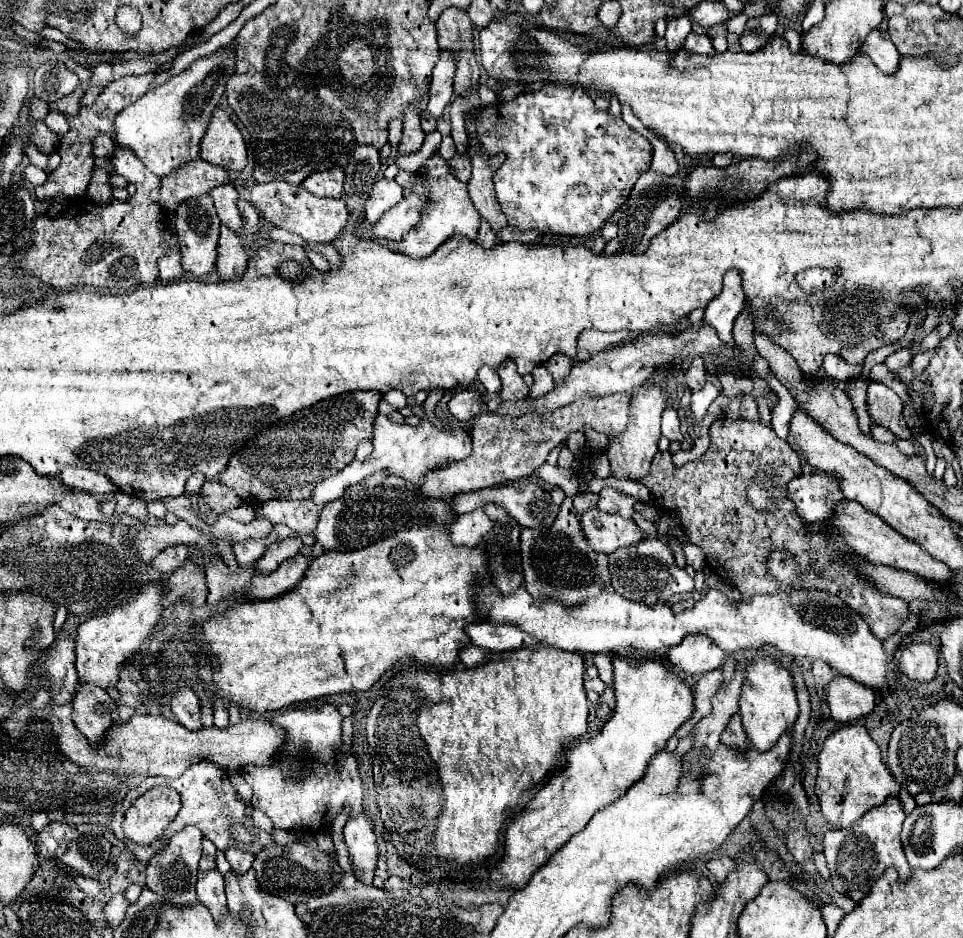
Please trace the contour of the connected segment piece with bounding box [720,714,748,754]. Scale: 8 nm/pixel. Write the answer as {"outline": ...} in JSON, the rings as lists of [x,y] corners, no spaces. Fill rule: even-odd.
{"outline":[[[734,714],[730,724],[726,726],[726,730],[722,732],[722,740],[720,740],[724,746],[744,754],[748,750],[748,738],[744,736],[744,730],[742,730],[742,722],[740,722],[740,714]]]}

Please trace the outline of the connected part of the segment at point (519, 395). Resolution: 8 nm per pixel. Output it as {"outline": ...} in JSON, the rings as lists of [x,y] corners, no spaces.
{"outline":[[[506,360],[500,364],[498,376],[502,380],[502,390],[500,390],[502,400],[524,400],[524,398],[528,398],[530,388],[522,380],[522,376],[516,372],[516,364],[512,360]]]}

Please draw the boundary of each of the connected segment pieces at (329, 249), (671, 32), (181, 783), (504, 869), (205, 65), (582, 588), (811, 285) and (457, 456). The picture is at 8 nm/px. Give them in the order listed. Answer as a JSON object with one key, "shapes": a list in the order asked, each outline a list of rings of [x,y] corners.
{"shapes":[[[[310,244],[310,248],[316,250],[316,252],[320,252],[320,254],[324,254],[324,258],[330,262],[330,266],[338,268],[338,266],[342,264],[342,256],[340,256],[340,252],[334,248],[334,244]]],[[[680,16],[676,20],[668,20],[668,28],[666,28],[666,42],[668,42],[668,52],[674,54],[678,48],[682,48],[684,38],[692,32],[692,24],[688,20],[688,16]]],[[[198,762],[192,764],[180,778],[164,778],[164,784],[170,788],[176,788],[182,796],[182,808],[178,812],[178,816],[174,818],[174,822],[168,826],[166,836],[162,836],[156,844],[150,846],[132,846],[132,856],[140,862],[148,862],[160,848],[164,848],[168,844],[168,838],[174,832],[180,832],[180,828],[186,828],[190,824],[194,824],[196,828],[202,830],[204,838],[208,838],[218,850],[226,850],[228,846],[234,844],[234,840],[228,840],[228,826],[232,822],[245,823],[247,828],[253,826],[252,818],[246,816],[246,802],[242,802],[242,798],[238,796],[238,792],[234,790],[234,786],[230,784],[228,774],[224,770],[220,770],[216,764],[212,762]]],[[[614,656],[612,666],[616,692],[614,716],[604,724],[596,738],[580,740],[570,746],[566,752],[566,768],[552,776],[536,798],[530,800],[510,824],[506,830],[504,856],[500,864],[492,872],[478,870],[492,890],[524,888],[530,876],[544,866],[548,858],[570,840],[570,836],[586,828],[596,812],[614,804],[634,782],[644,776],[654,754],[664,750],[674,732],[692,718],[694,692],[692,686],[680,678],[676,668],[666,668],[662,660],[634,656]]],[[[220,48],[214,54],[198,58],[188,70],[170,78],[164,86],[146,92],[116,116],[116,148],[130,148],[158,176],[168,176],[176,168],[182,168],[182,164],[200,158],[200,140],[232,72],[234,52]]],[[[543,464],[535,475],[544,482],[559,487],[565,492],[566,500],[560,506],[558,518],[550,528],[522,528],[520,548],[522,548],[522,570],[524,570],[524,588],[532,592],[532,598],[540,604],[542,598],[552,598],[564,608],[576,608],[586,604],[588,598],[598,596],[606,590],[610,582],[608,574],[608,554],[596,552],[584,530],[580,526],[578,512],[573,499],[579,492],[578,475],[571,469],[558,465]]],[[[808,268],[798,272],[798,282],[806,292],[814,292],[832,284],[838,278],[840,270],[824,270],[824,268]]],[[[382,414],[376,416],[372,444],[374,444],[374,450],[368,460],[360,462],[354,459],[340,474],[328,476],[314,488],[312,500],[316,500],[318,506],[332,502],[336,498],[342,498],[348,486],[354,486],[370,475],[398,476],[398,478],[404,478],[406,482],[412,482],[412,480],[420,480],[424,472],[432,468],[440,468],[440,464],[446,464],[450,460],[462,460],[472,450],[468,432],[460,424],[456,424],[456,434],[448,434],[436,428],[430,420],[422,420],[420,426],[410,426],[410,424],[394,424],[388,416],[382,416]]]]}

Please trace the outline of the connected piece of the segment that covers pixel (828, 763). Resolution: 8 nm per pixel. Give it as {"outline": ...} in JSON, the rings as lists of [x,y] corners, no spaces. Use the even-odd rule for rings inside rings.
{"outline":[[[844,726],[840,730],[836,730],[834,734],[830,734],[818,754],[818,778],[816,778],[816,796],[820,800],[820,808],[824,818],[834,824],[836,828],[850,828],[856,820],[860,820],[870,808],[880,806],[888,796],[898,796],[900,792],[900,784],[896,784],[892,780],[892,774],[886,770],[886,766],[882,764],[882,756],[880,756],[880,748],[872,742],[872,738],[868,736],[864,726]],[[826,792],[832,792],[832,796],[826,796]]]}

